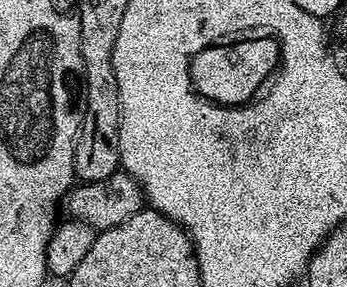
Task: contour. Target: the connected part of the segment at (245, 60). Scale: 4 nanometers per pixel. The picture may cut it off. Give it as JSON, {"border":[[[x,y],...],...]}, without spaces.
{"border":[[[268,40],[248,44],[248,48],[240,46],[236,48],[236,52],[222,48],[222,50],[206,52],[206,54],[212,60],[196,62],[194,76],[196,76],[198,86],[202,88],[200,97],[206,102],[213,102],[220,106],[251,105],[255,98],[270,89],[271,81],[276,73],[276,60],[280,60],[283,56],[276,50],[274,42],[268,42]]]}

